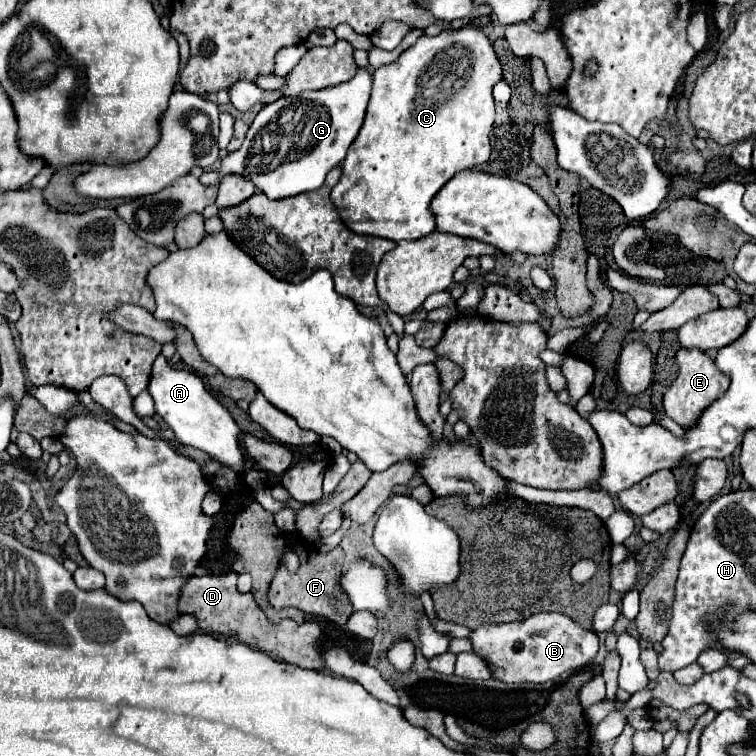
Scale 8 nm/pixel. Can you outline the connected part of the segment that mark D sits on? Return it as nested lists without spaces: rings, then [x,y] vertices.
[[[227,572],[223,576],[191,576],[189,582],[183,584],[181,596],[179,596],[179,610],[185,614],[193,614],[197,618],[199,630],[207,634],[221,634],[225,638],[233,638],[241,644],[247,644],[249,648],[267,652],[269,656],[287,662],[297,664],[301,668],[311,670],[325,670],[323,654],[321,654],[322,631],[320,625],[313,620],[297,624],[295,620],[283,620],[279,624],[271,624],[269,618],[265,618],[265,612],[255,604],[251,594],[241,594],[235,586],[237,574]]]

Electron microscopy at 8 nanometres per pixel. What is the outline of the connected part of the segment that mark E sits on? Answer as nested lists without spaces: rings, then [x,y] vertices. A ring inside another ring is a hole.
[[[681,348],[677,352],[677,366],[679,366],[677,378],[673,380],[673,384],[669,386],[669,390],[663,396],[663,410],[671,420],[675,420],[685,430],[689,430],[699,420],[699,414],[707,406],[711,406],[711,402],[715,402],[717,398],[721,398],[725,394],[725,390],[729,388],[729,378],[723,376],[717,370],[715,362],[699,350]]]

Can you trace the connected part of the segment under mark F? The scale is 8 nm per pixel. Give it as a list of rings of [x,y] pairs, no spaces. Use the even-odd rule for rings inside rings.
[[[301,536],[293,538],[293,542],[287,540],[287,546],[283,548],[283,552],[279,556],[279,570],[275,572],[275,578],[271,580],[271,586],[269,586],[269,602],[271,602],[271,606],[275,606],[275,608],[293,606],[293,608],[303,610],[305,614],[321,616],[321,618],[327,618],[327,620],[343,626],[347,622],[347,618],[351,616],[353,608],[347,602],[347,598],[341,594],[341,590],[337,588],[339,574],[343,572],[341,562],[343,562],[341,548],[335,548],[335,550],[327,552],[327,554],[321,554],[317,548],[313,548],[309,544],[305,546],[305,540]],[[289,550],[293,550],[299,556],[299,570],[297,572],[289,572],[285,568],[285,564],[283,564],[283,558],[285,558],[285,554]]]

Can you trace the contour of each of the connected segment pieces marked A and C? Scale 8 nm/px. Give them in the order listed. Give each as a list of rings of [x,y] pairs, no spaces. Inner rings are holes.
[[[160,354],[153,362],[151,382],[147,390],[155,400],[155,412],[163,418],[179,444],[199,448],[229,468],[245,464],[241,428],[235,424],[227,408],[215,400],[209,390],[203,388],[203,380],[199,376],[187,370],[173,370],[167,366],[167,359]]]
[[[467,26],[459,32],[447,34],[441,32],[433,38],[429,36],[421,36],[417,40],[415,46],[407,48],[395,62],[385,64],[381,68],[377,68],[373,72],[373,92],[371,92],[371,100],[367,106],[367,116],[365,122],[353,142],[353,146],[349,148],[345,160],[343,160],[343,174],[341,180],[333,186],[331,190],[331,200],[337,206],[343,222],[347,224],[349,230],[357,232],[357,234],[367,234],[367,236],[379,236],[379,238],[387,238],[387,240],[419,240],[421,236],[427,236],[435,230],[435,214],[431,212],[431,200],[433,196],[461,170],[473,170],[479,168],[481,164],[487,162],[489,154],[491,154],[491,144],[489,144],[489,132],[495,120],[495,108],[493,108],[493,96],[491,90],[493,86],[501,80],[501,64],[493,52],[493,44],[489,42],[489,38],[483,34],[483,30]]]

